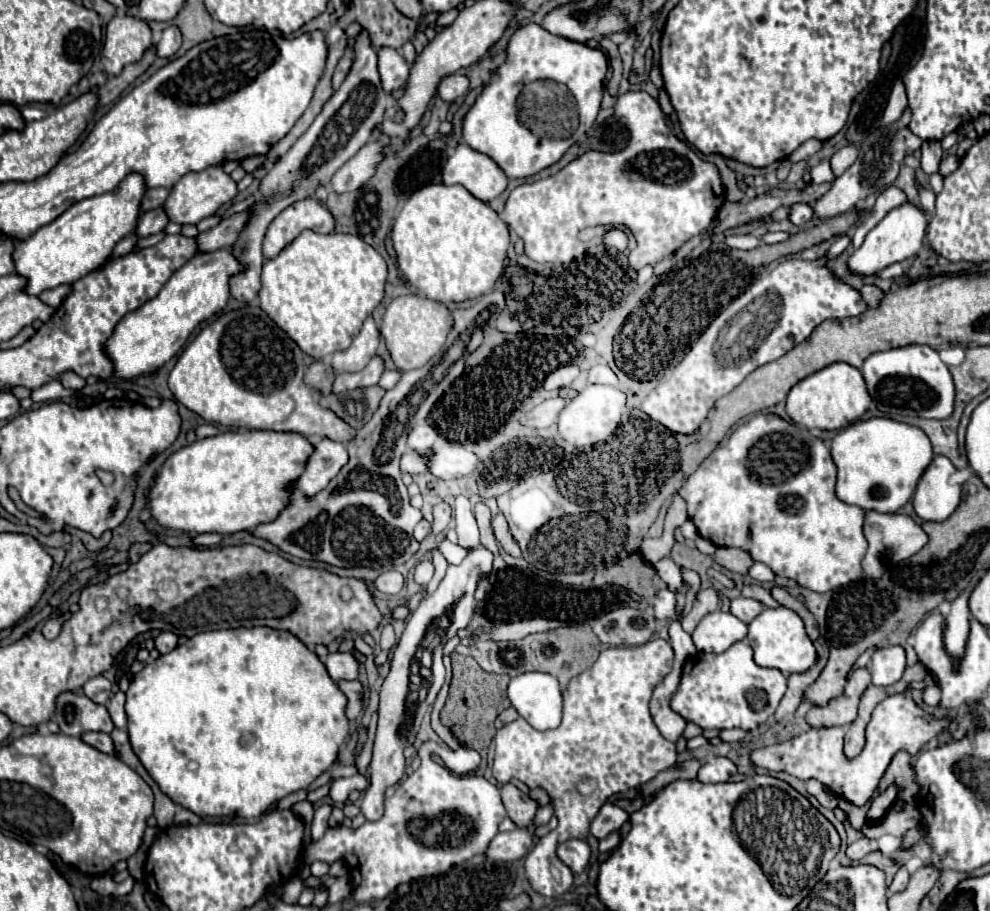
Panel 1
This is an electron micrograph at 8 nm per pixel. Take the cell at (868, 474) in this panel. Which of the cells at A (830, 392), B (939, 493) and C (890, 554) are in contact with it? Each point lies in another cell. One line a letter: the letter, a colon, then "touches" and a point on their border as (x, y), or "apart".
A: touches (849, 424)
B: touches (919, 478)
C: touches (883, 513)

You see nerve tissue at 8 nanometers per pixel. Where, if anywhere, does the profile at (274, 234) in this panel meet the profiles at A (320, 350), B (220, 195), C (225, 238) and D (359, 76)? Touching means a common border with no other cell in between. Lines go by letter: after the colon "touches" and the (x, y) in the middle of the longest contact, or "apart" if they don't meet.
A: touches (296, 237)
B: apart
C: apart
D: touches (275, 217)

